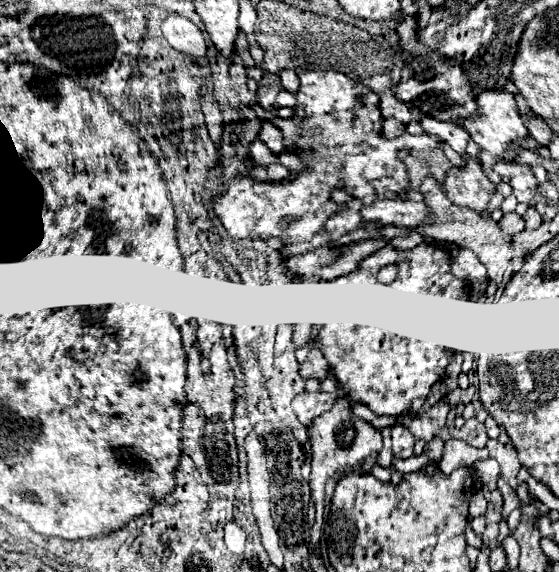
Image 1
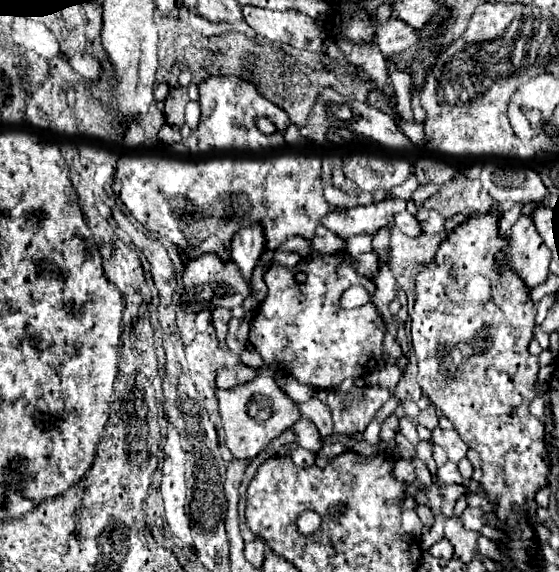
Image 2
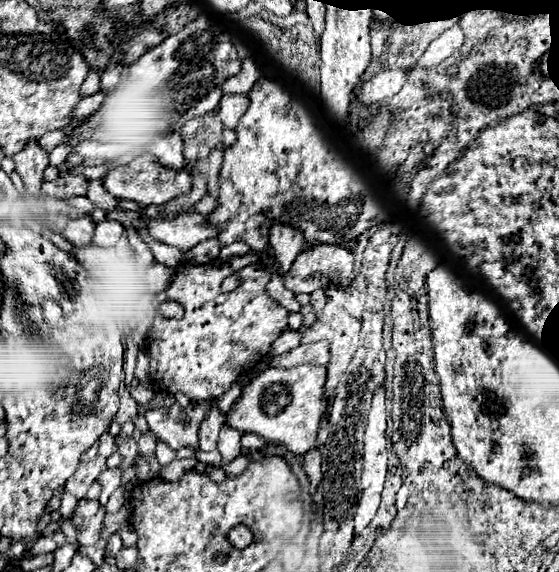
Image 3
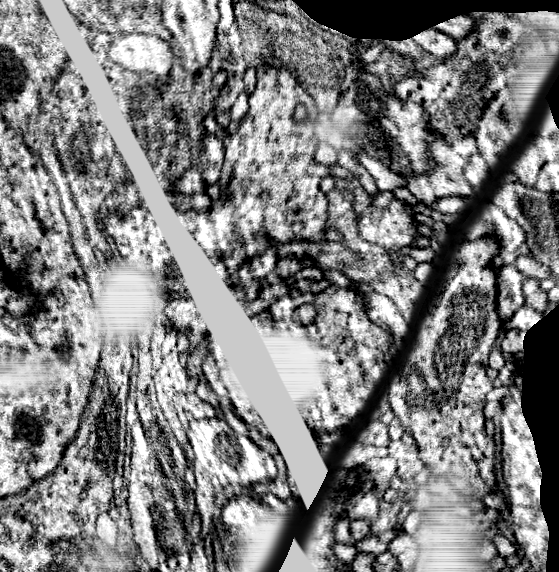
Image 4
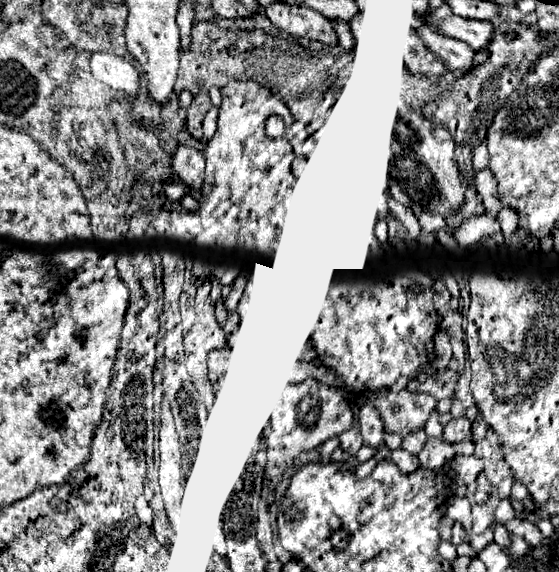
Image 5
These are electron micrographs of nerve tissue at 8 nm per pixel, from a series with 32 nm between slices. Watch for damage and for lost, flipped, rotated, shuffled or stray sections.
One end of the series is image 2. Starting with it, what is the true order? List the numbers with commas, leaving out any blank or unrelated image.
2, 3, 5, 4, 1

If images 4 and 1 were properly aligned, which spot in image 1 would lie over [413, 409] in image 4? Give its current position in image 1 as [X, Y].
[505, 409]

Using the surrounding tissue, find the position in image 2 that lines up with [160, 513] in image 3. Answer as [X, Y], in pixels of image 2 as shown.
[380, 485]

